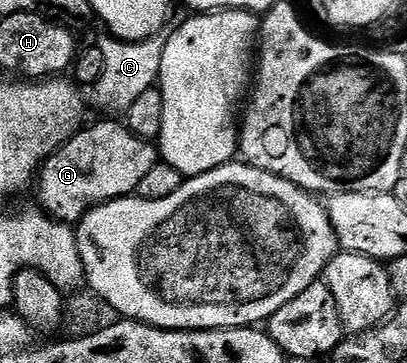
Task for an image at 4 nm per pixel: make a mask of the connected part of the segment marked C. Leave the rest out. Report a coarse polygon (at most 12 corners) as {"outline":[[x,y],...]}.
{"outline":[[167,36],[97,40],[97,105],[125,113],[162,72]]}

